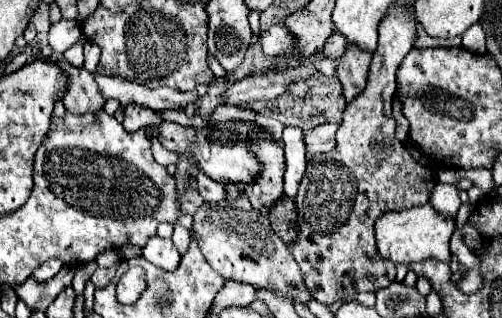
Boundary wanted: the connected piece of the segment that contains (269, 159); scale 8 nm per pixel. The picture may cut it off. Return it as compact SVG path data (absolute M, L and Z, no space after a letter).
M269 134L255 138L249 148L263 162L263 170L261 176L253 184L247 184L243 192L261 214L269 214L271 206L279 198L283 198L283 172L285 172L283 148L277 142L273 142Z

